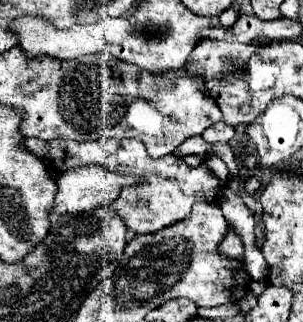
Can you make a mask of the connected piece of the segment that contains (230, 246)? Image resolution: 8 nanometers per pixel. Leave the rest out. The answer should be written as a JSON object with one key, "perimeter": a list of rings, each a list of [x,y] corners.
{"perimeter":[[[228,230],[228,234],[226,234],[226,238],[224,238],[224,242],[222,242],[220,250],[222,250],[224,254],[232,256],[232,258],[244,256],[244,246],[242,246],[240,238],[238,238],[238,236],[236,236],[232,230]]]}

